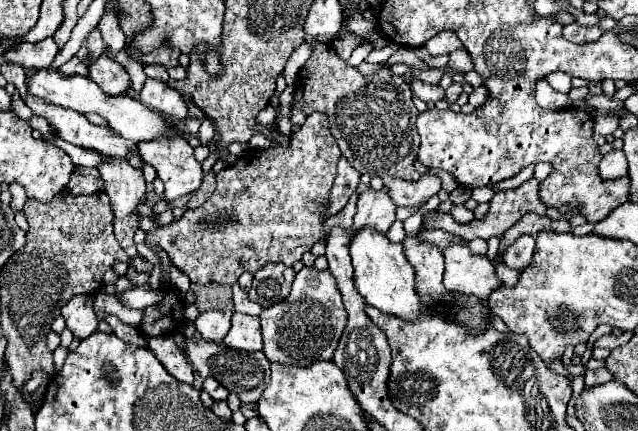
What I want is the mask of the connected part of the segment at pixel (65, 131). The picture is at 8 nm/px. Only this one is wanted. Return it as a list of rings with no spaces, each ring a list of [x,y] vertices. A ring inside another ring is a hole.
[[[26,94],[24,98],[26,106],[36,114],[36,116],[42,116],[46,118],[60,134],[60,138],[64,138],[66,142],[70,144],[76,144],[76,146],[84,146],[84,148],[90,148],[90,150],[98,150],[106,156],[118,156],[118,158],[128,158],[128,156],[138,156],[138,148],[136,148],[136,142],[132,140],[124,140],[120,134],[116,134],[114,130],[110,130],[108,126],[94,126],[90,124],[82,114],[74,112],[74,110],[66,110],[66,108],[60,108],[52,102],[46,102],[42,98],[36,98],[34,94]]]

